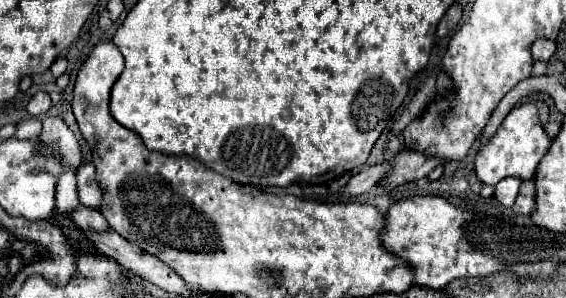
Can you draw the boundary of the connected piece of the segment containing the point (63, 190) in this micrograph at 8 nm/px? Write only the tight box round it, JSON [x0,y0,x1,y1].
[55,167,79,213]

